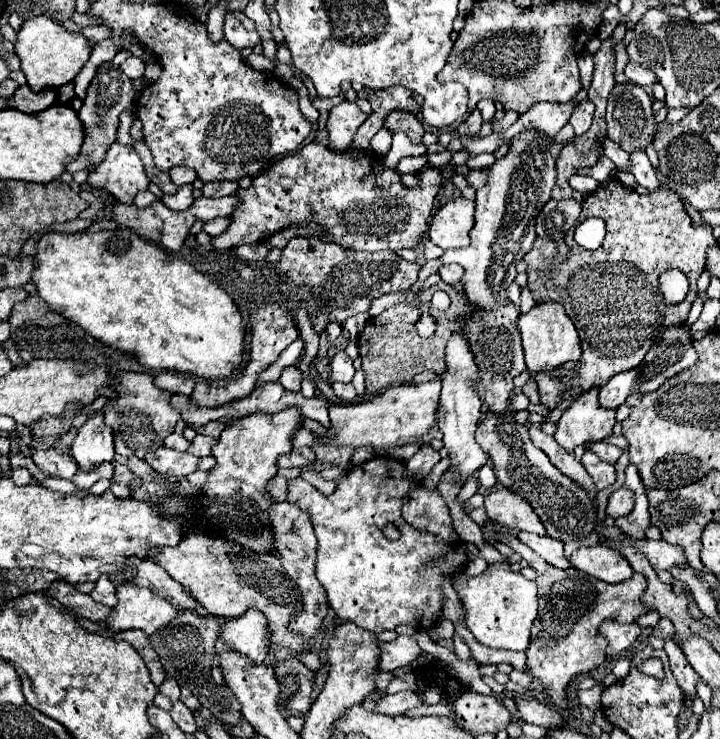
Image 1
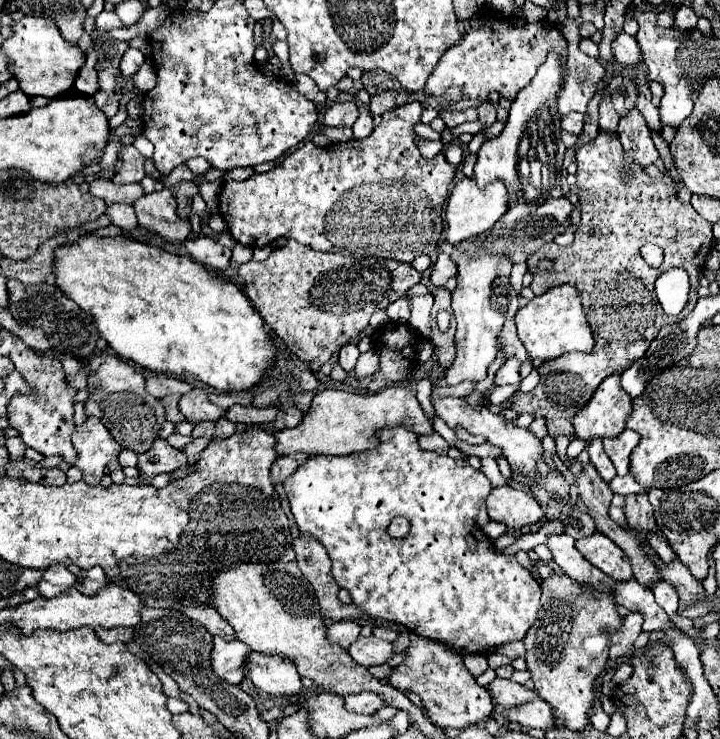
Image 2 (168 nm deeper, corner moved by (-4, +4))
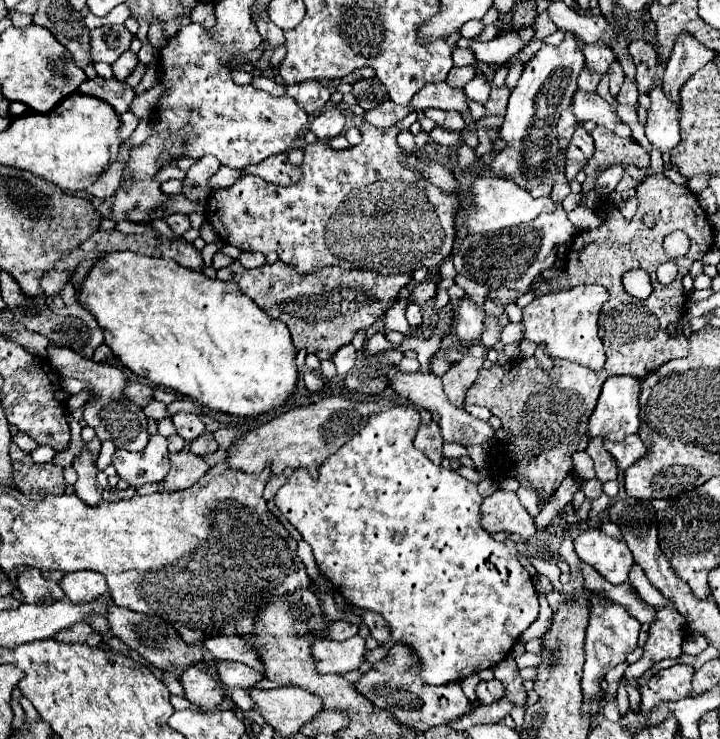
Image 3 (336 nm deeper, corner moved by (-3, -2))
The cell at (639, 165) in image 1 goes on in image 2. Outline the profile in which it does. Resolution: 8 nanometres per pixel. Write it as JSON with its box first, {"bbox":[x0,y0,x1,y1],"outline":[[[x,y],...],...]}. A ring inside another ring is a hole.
{"bbox":[619,109,659,167],"outline":[[[635,109],[635,113],[619,121],[619,141],[625,149],[629,163],[649,167],[659,159],[659,153],[651,141],[651,131],[645,125],[645,117]]]}

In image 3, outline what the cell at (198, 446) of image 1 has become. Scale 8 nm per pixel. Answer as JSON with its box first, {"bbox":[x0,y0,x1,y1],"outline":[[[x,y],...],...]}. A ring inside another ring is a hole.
{"bbox":[162,451,210,493],"outline":[[[180,451],[170,455],[170,471],[162,479],[164,493],[180,491],[192,487],[196,481],[200,481],[210,467],[194,453],[190,451]]]}

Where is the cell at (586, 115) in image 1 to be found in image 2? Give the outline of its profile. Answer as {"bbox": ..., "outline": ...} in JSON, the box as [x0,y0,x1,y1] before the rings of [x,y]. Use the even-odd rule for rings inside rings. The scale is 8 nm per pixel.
{"bbox":[561,113,585,135],"outline":[[[569,113],[563,121],[561,121],[561,127],[569,133],[575,133],[579,135],[581,129],[583,129],[583,121],[585,121],[585,115],[583,113]]]}

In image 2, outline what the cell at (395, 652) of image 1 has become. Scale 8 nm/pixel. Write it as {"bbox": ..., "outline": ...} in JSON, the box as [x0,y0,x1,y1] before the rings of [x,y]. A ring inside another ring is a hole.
{"bbox":[349,635,395,667],"outline":[[[375,635],[371,637],[359,637],[355,641],[355,645],[351,645],[349,655],[353,657],[353,661],[357,665],[363,667],[371,667],[371,665],[383,665],[387,663],[391,657],[395,657],[395,647],[391,641],[385,639],[377,639]]]}

